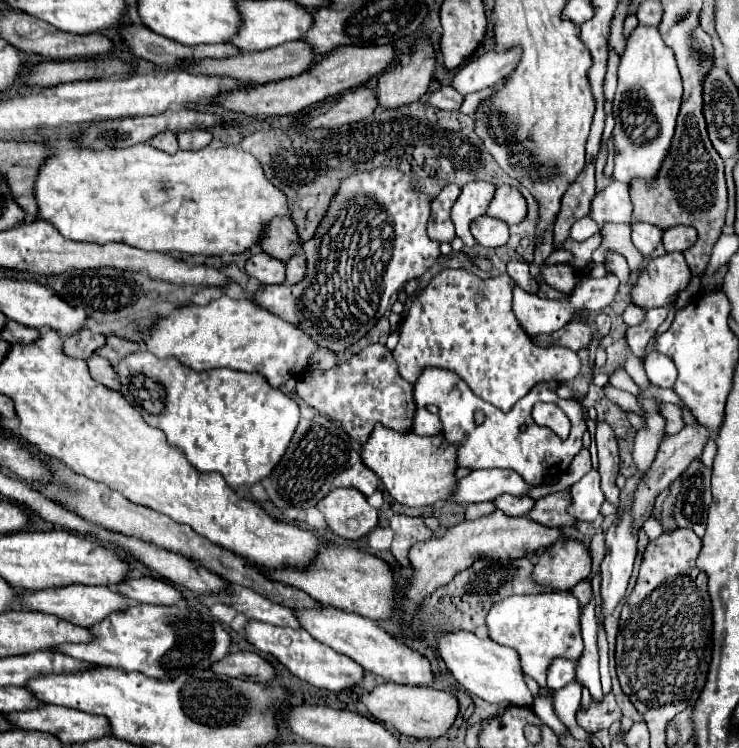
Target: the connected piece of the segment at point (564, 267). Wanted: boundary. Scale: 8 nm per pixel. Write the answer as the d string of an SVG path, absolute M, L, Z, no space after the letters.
M555 263L555 265L549 265L549 267L543 267L543 279L553 287L553 289L557 289L557 291L561 291L561 293L571 293L575 287L577 287L577 283L579 283L579 279L581 279L581 275L577 273L577 269L573 269L571 265L567 265L567 263Z

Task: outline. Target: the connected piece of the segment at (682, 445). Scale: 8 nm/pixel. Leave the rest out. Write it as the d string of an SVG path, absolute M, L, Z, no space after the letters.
M685 425L679 433L669 435L669 441L665 441L665 445L661 445L661 449L657 453L657 461L653 461L653 469L649 469L649 473L645 475L645 479L641 481L641 485L637 487L637 493L635 493L633 513L635 513L637 529L641 529L643 521L651 515L653 499L661 491L671 487L671 483L687 469L687 465L689 465L689 461L693 461L693 457L701 457L701 451L703 451L703 445L707 439L709 439L709 433L705 433L705 429L701 429L701 425Z

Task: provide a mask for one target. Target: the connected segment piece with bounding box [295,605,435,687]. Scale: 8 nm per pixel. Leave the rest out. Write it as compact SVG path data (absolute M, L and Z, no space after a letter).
M329 605L317 607L317 609L305 609L305 611L295 609L295 613L297 613L303 629L309 631L317 641L329 645L337 653L343 653L343 655L351 657L365 671L381 675L385 681L393 681L393 683L399 683L399 685L425 687L425 685L431 685L431 681L435 677L433 669L431 669L431 663L425 655L421 655L419 651L415 651L409 645L395 639L393 635L383 631L371 619L335 609L335 607L329 607Z

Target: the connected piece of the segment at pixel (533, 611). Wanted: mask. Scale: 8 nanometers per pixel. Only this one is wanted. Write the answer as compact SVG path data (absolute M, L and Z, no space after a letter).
M567 591L513 595L497 601L491 607L487 615L487 627L491 639L499 645L515 649L521 657L521 667L525 673L531 675L541 687L545 687L545 665L549 665L553 657L579 659L583 653L579 617L581 605L577 597Z

